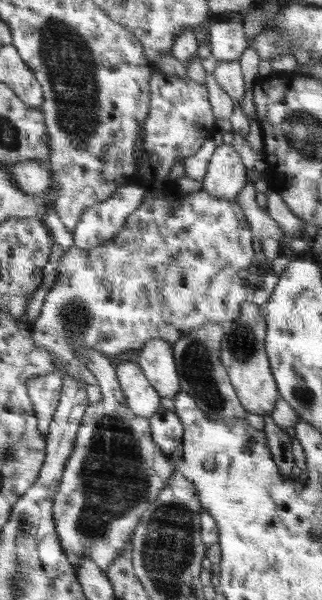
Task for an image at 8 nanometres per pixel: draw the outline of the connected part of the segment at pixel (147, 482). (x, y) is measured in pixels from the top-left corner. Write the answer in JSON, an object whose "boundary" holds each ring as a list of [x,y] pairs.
{"boundary":[[[88,348],[76,350],[76,355],[96,377],[102,397],[86,407],[72,454],[52,498],[52,512],[56,535],[75,576],[83,559],[94,562],[106,574],[131,542],[140,516],[176,470],[152,439],[149,418],[134,414],[126,404],[110,360]]]}

